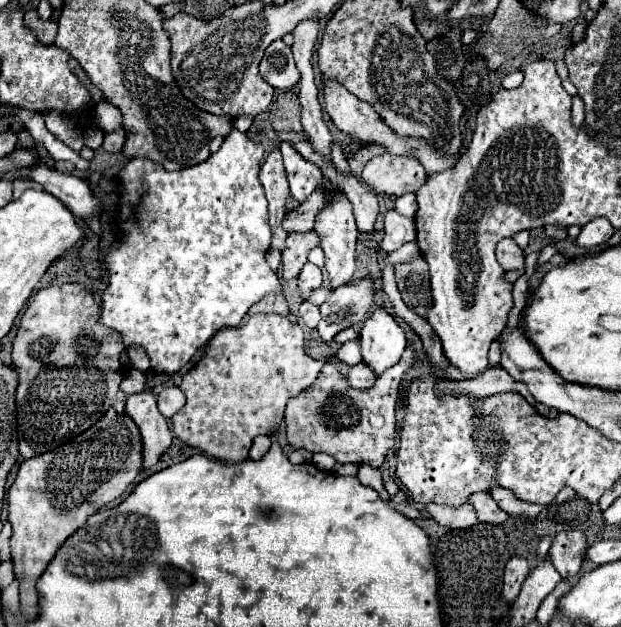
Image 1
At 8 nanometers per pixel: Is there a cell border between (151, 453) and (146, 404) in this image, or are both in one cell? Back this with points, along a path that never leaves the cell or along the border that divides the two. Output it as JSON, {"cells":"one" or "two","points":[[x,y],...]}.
{"cells":"one","points":[[144,417]]}

